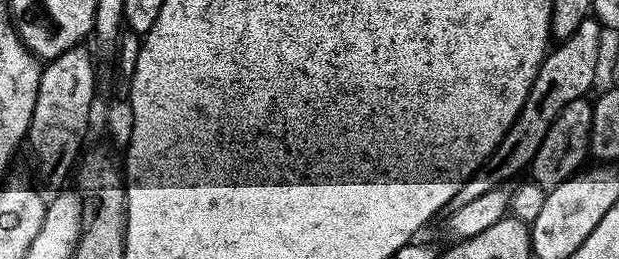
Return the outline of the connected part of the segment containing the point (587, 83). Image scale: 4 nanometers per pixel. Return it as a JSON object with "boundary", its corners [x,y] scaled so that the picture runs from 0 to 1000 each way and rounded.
{"boundary":[[[953,66],[940,81],[934,112],[927,112],[919,151],[903,154],[901,174],[887,193],[879,216],[872,274],[866,286],[863,328],[851,363],[837,452],[814,521],[811,548],[795,583],[793,606],[748,707],[740,745],[727,768],[724,815],[746,807],[754,780],[792,745],[792,734],[829,695],[829,680],[845,649],[848,656],[858,641],[871,560],[876,560],[876,541],[887,510],[889,483],[900,459],[901,436],[922,390],[948,371],[952,363],[948,351],[961,328],[963,270],[969,259],[969,131],[973,131],[969,85]]]}

